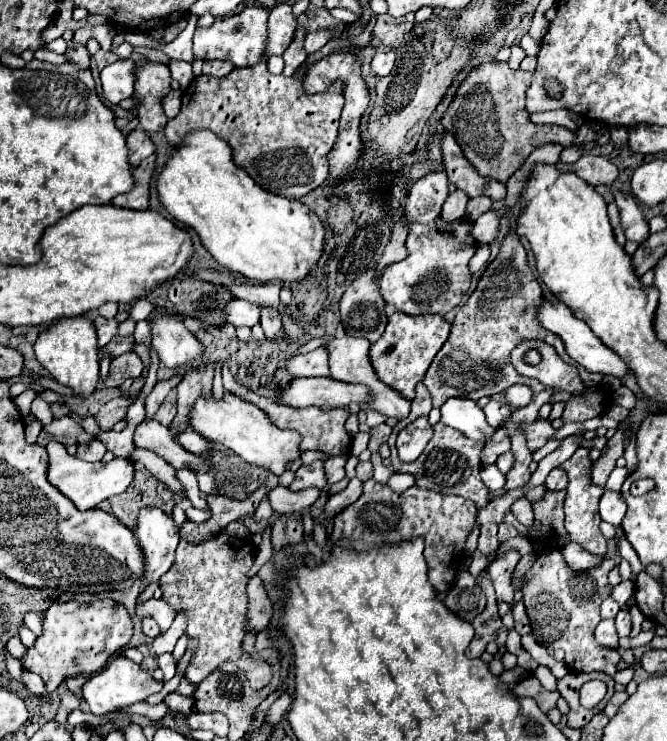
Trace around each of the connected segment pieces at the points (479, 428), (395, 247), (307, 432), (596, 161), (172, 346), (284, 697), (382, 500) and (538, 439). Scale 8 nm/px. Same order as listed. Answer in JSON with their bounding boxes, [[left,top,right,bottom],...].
[[441,398,495,440],[376,224,405,278],[223,366,351,456],[555,154,619,186],[153,316,203,368],[269,694,293,724],[329,478,475,592],[503,418,555,452]]

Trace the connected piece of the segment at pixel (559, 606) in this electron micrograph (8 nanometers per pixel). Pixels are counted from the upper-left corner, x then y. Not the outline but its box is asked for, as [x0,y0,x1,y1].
[523,550,621,676]

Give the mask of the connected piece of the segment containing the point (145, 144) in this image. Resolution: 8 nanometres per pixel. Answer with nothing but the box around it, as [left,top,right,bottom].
[127,130,155,168]

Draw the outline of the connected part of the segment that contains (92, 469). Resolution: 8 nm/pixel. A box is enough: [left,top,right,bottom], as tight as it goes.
[47,440,135,510]

